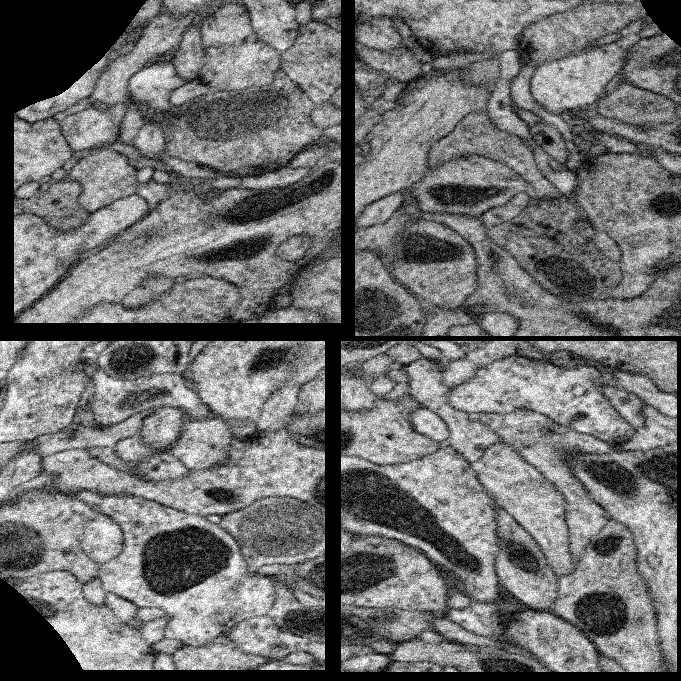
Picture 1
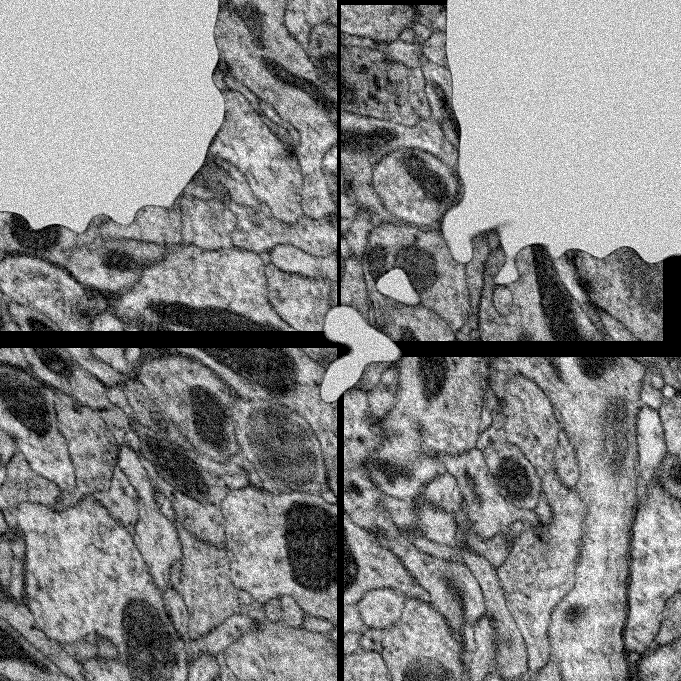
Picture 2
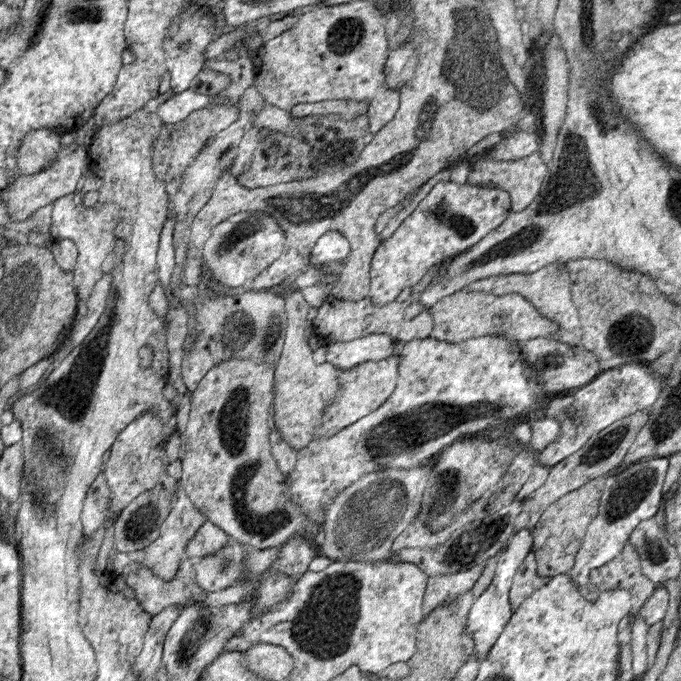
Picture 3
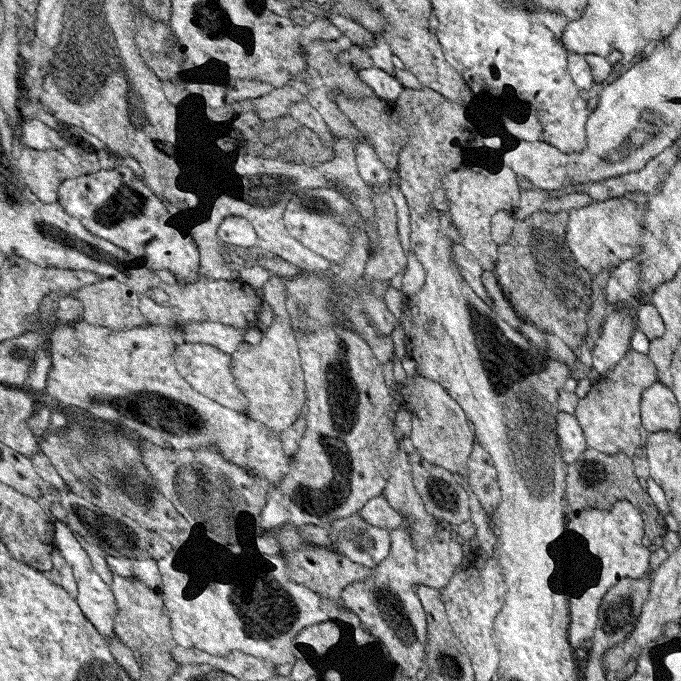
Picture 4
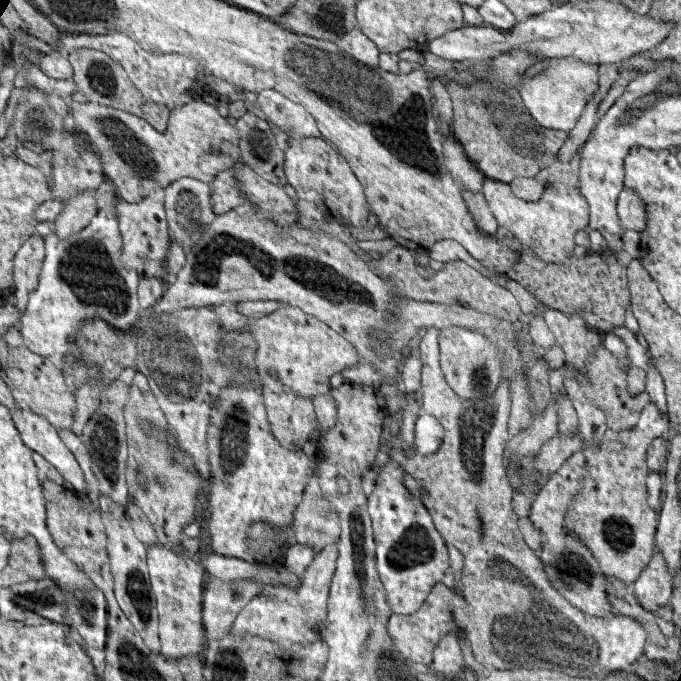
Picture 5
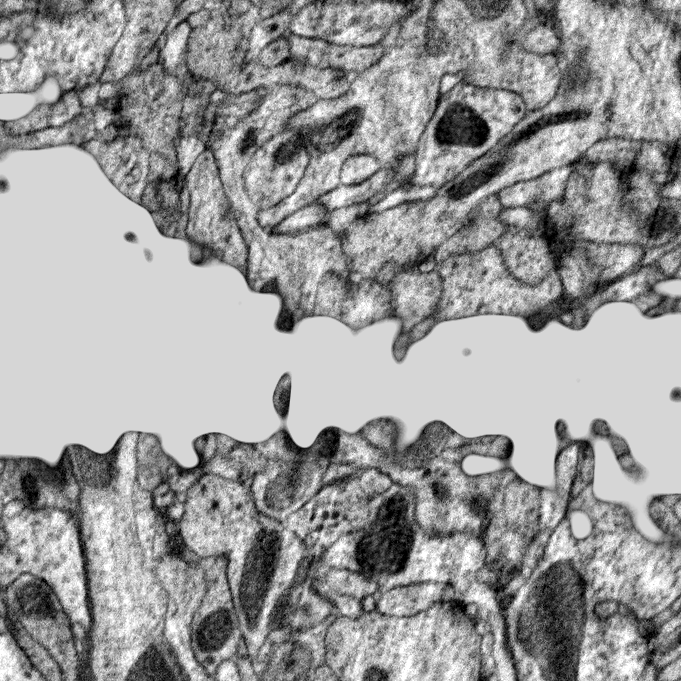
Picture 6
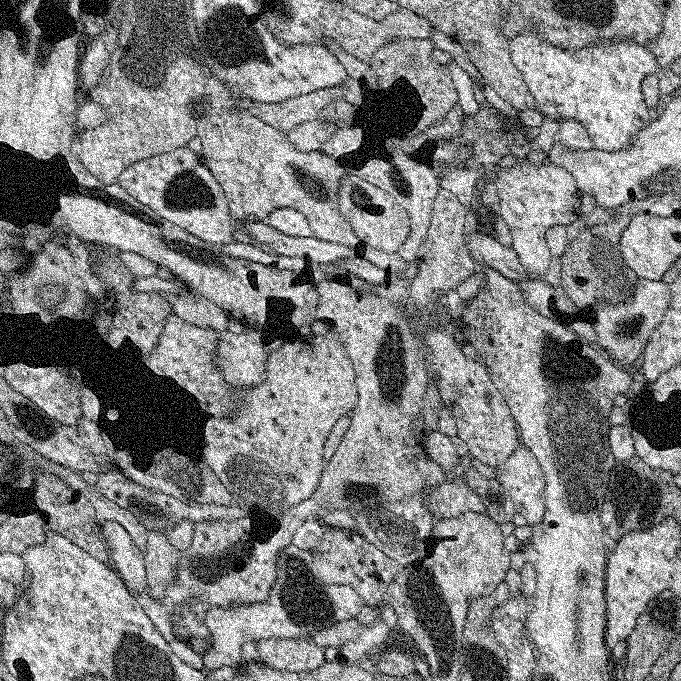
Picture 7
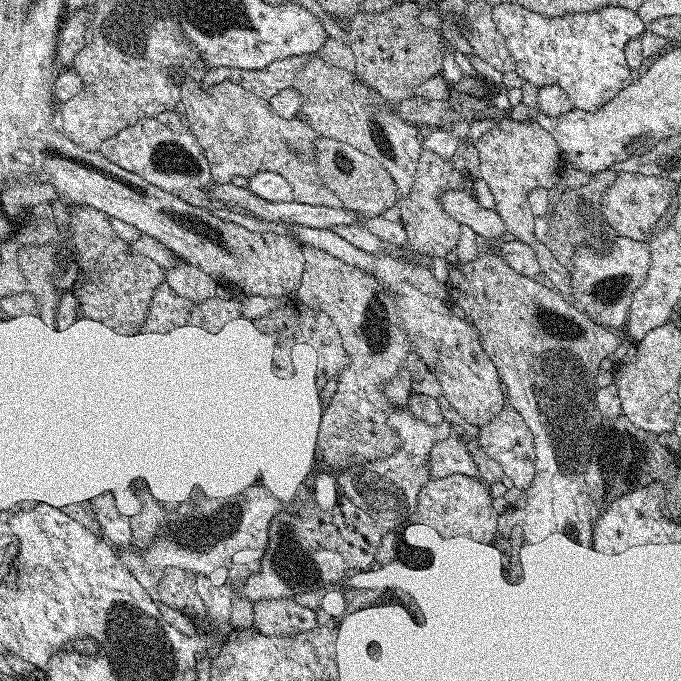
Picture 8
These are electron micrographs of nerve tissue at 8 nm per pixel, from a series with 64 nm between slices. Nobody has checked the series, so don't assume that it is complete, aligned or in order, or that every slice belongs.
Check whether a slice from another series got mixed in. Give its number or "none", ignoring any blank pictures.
none

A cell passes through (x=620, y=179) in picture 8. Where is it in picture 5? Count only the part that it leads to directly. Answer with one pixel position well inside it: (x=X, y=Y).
(x=558, y=98)

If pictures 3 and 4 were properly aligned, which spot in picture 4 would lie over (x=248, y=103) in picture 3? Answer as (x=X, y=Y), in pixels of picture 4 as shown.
(x=317, y=83)

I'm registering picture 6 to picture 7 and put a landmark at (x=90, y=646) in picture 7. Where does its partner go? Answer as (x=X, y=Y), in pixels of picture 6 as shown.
(x=608, y=566)

